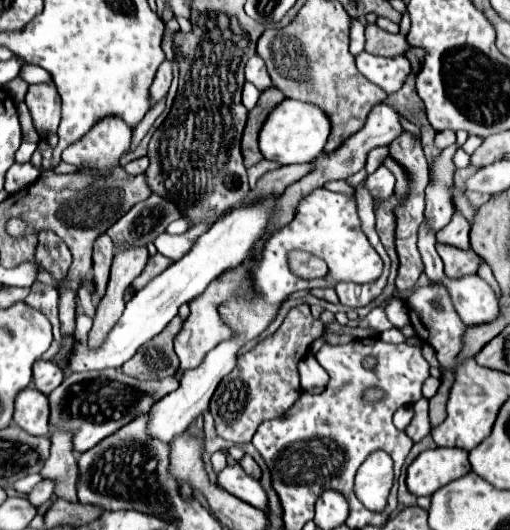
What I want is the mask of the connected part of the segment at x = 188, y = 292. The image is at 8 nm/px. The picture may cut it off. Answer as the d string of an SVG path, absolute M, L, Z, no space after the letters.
M257 202L257 204L251 204L251 206L237 208L229 216L225 216L223 220L213 224L213 228L197 240L197 244L193 246L193 250L189 254L185 254L181 260L173 262L165 272L161 272L159 276L149 280L149 284L145 284L145 288L141 288L127 302L127 308L125 308L123 316L119 318L119 322L109 332L107 340L97 350L88 348L88 331L92 326L92 319L82 312L78 301L73 348L71 348L71 354L69 354L67 368L71 372L119 368L129 358L133 358L133 354L139 350L139 346L149 342L153 336L157 336L169 324L169 320L177 314L181 304L193 300L199 294L203 294L211 280L221 276L225 270L241 264L249 256L253 244L259 240L261 232L269 224L271 214L273 214L271 204Z

